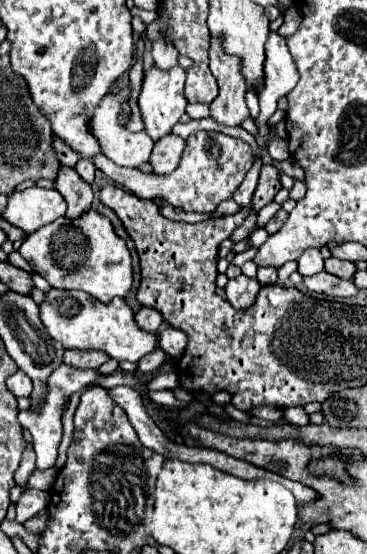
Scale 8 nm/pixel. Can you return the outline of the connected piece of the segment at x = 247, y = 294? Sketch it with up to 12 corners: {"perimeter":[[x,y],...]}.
{"perimeter":[[240,275],[228,281],[226,301],[254,305],[260,283]]}

